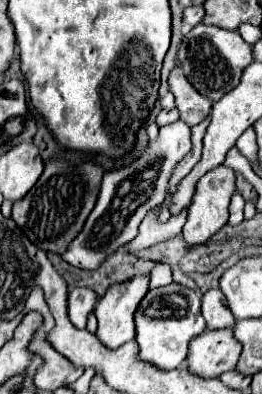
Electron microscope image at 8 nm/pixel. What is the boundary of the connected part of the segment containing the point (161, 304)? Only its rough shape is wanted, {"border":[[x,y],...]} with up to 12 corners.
{"border":[[152,288],[136,310],[140,358],[178,368],[206,330],[200,294]]}

